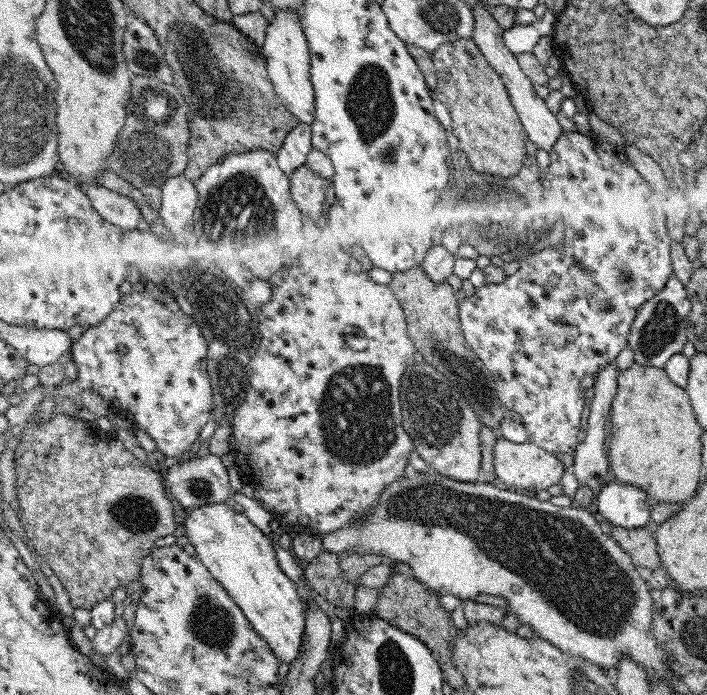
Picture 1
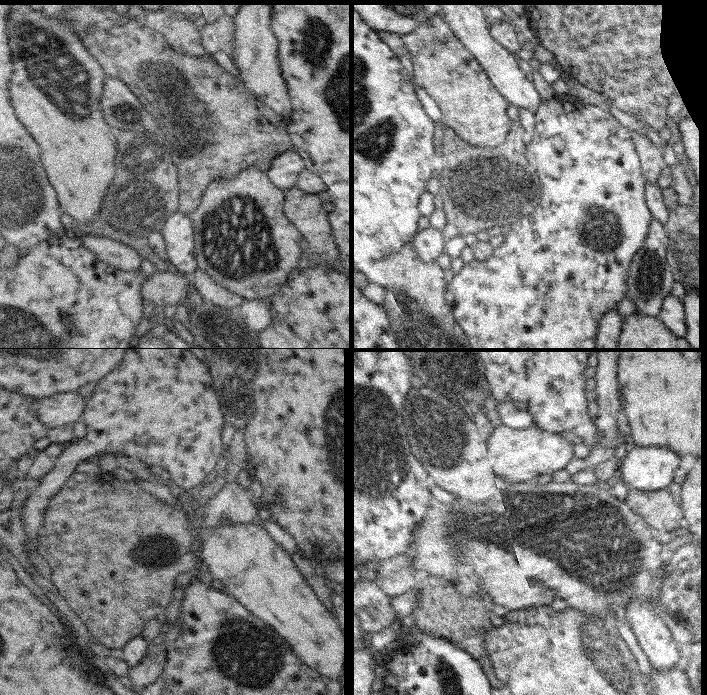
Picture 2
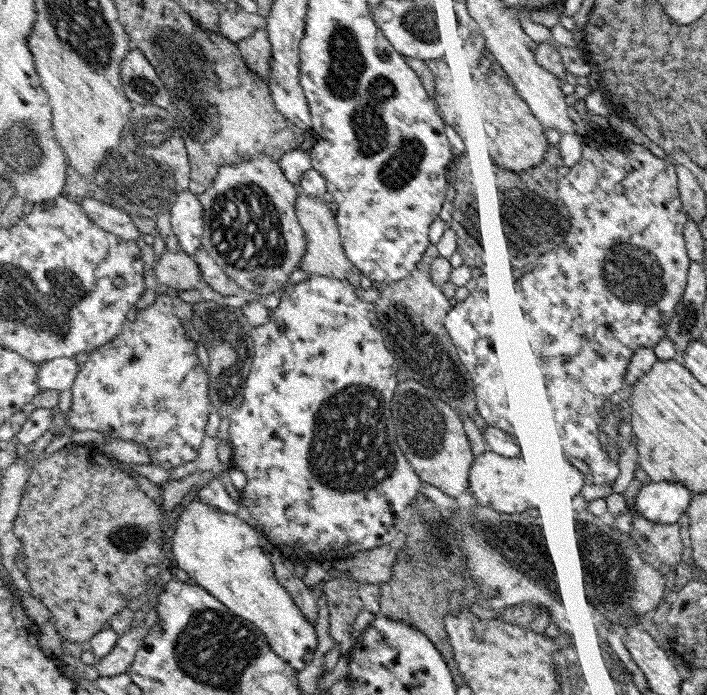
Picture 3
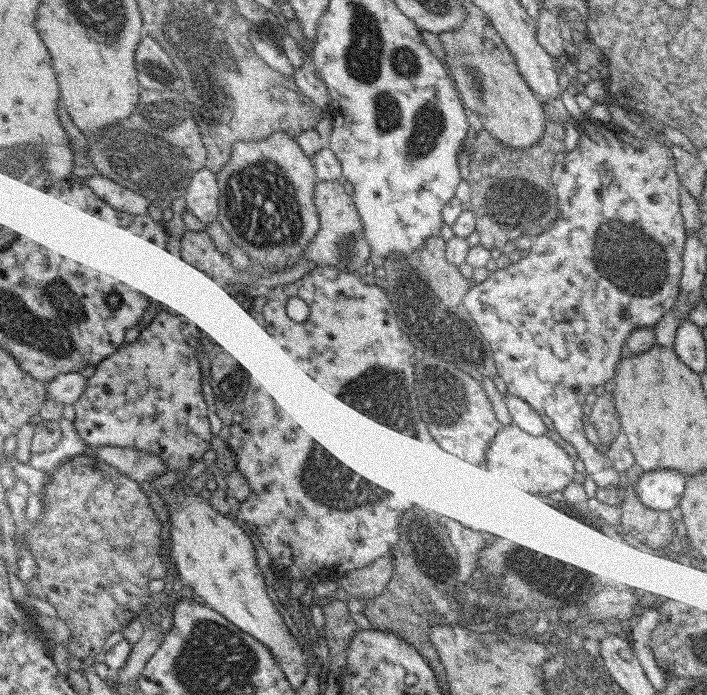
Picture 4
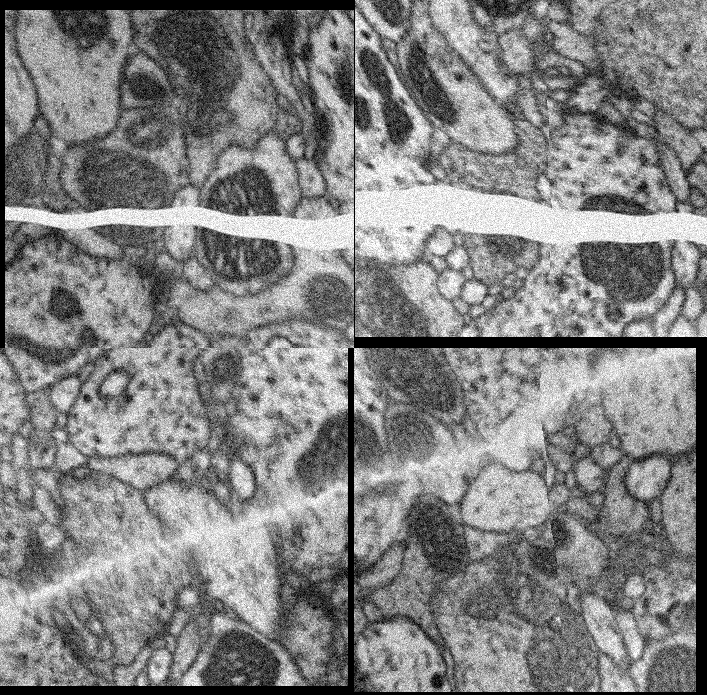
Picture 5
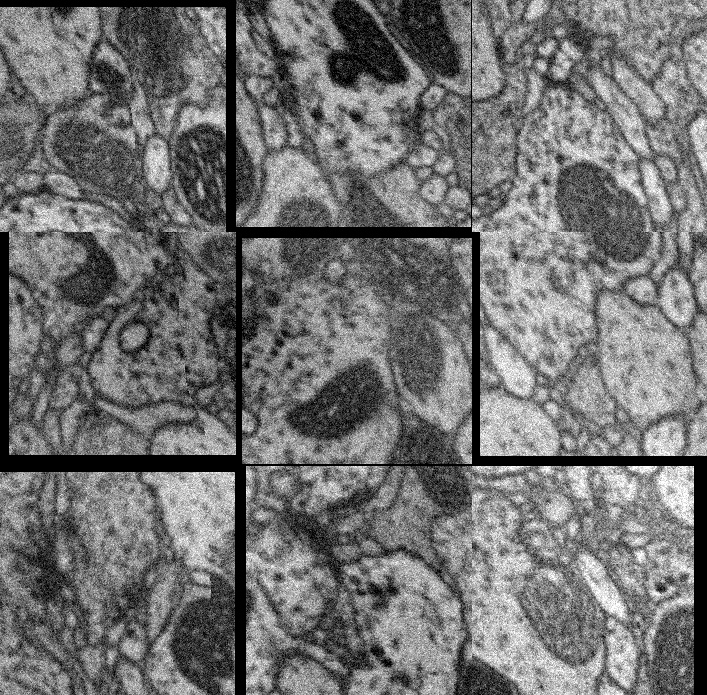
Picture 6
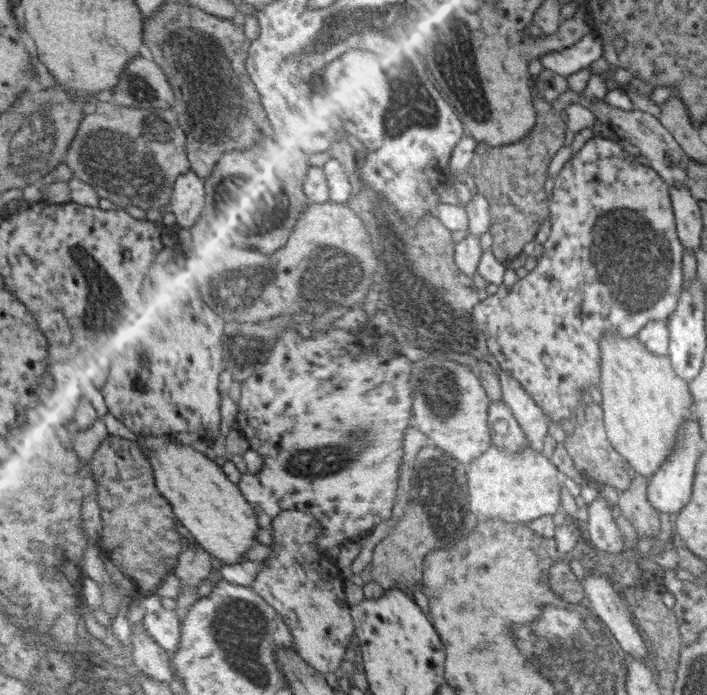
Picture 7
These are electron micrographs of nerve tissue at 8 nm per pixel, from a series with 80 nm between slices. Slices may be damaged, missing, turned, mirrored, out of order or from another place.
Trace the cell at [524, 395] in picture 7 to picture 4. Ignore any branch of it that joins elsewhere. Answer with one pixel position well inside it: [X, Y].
[527, 418]

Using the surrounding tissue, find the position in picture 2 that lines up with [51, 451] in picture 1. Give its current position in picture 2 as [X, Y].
[66, 506]

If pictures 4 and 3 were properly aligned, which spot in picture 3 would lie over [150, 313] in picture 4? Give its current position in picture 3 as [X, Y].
[155, 296]

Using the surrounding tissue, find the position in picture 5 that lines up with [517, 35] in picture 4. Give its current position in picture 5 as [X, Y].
[476, 61]

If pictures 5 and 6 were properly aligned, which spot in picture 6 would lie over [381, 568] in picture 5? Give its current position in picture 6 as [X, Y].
[378, 501]

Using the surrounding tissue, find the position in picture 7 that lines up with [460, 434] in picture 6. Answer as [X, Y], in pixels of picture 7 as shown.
[476, 468]

